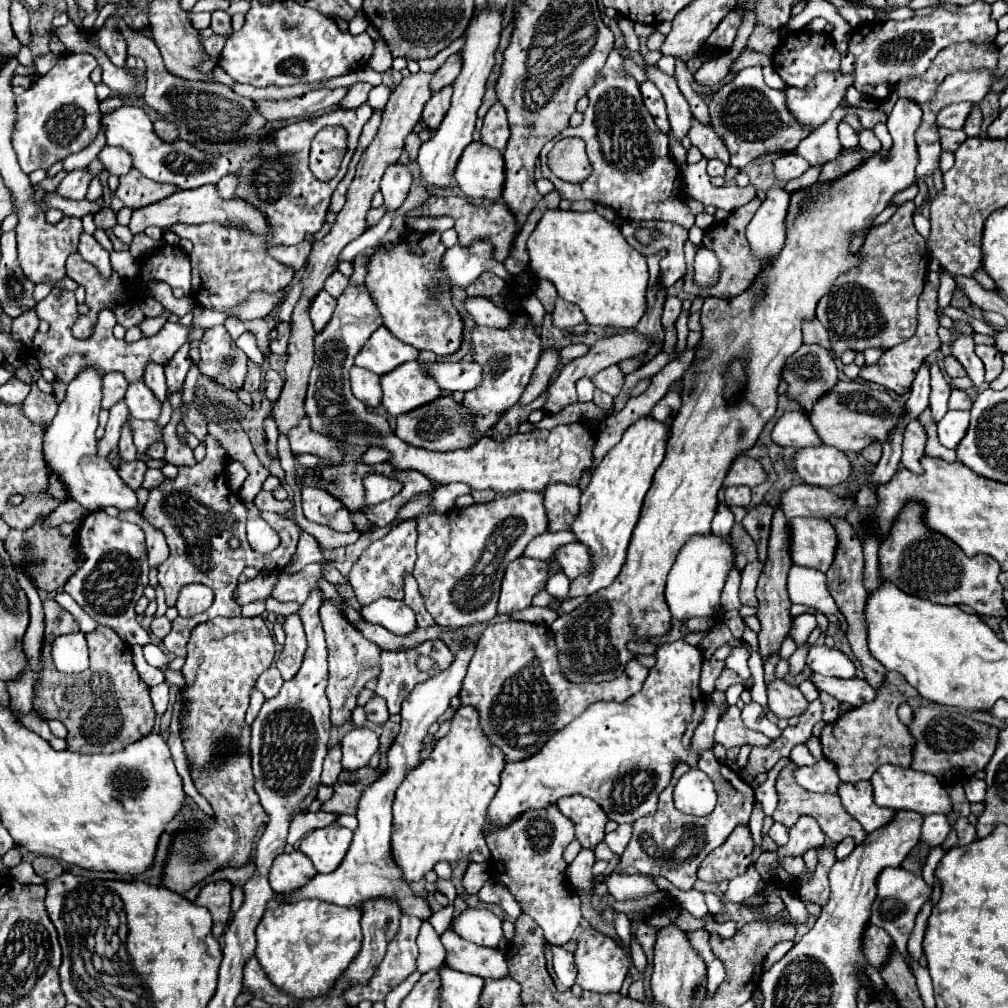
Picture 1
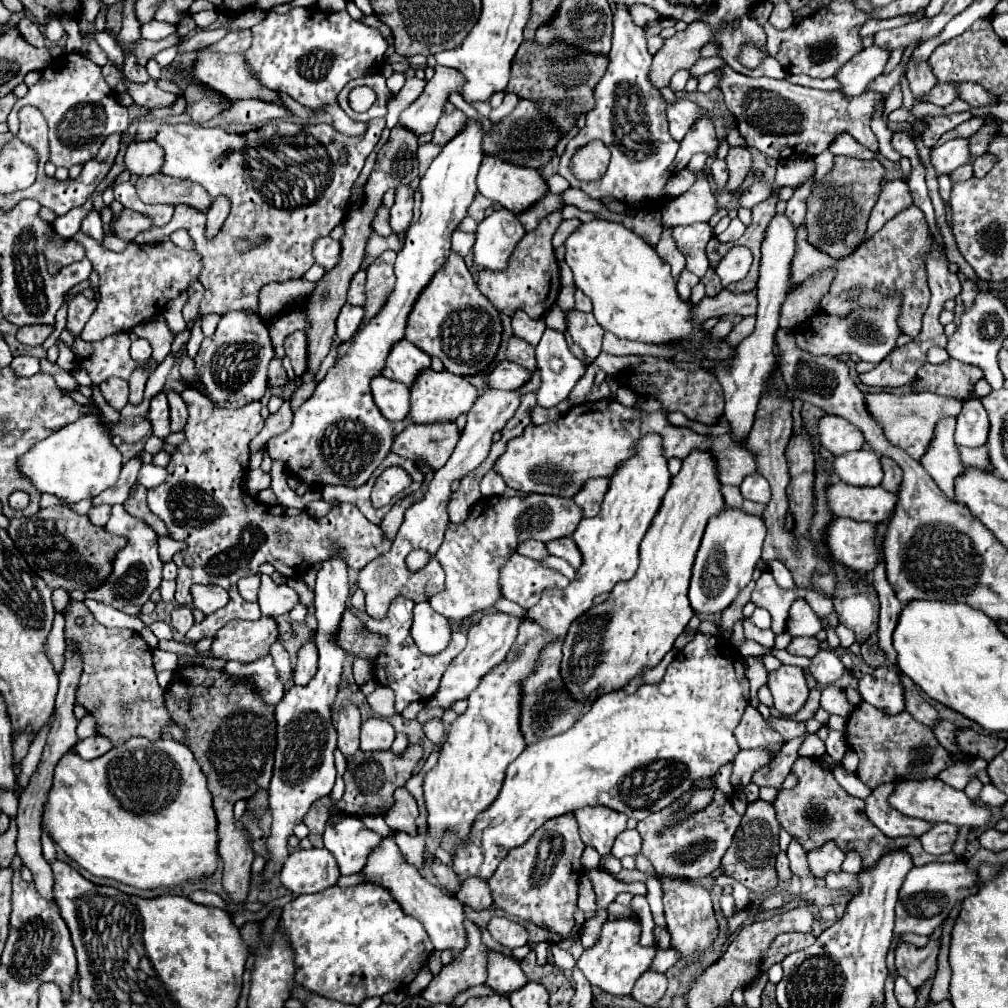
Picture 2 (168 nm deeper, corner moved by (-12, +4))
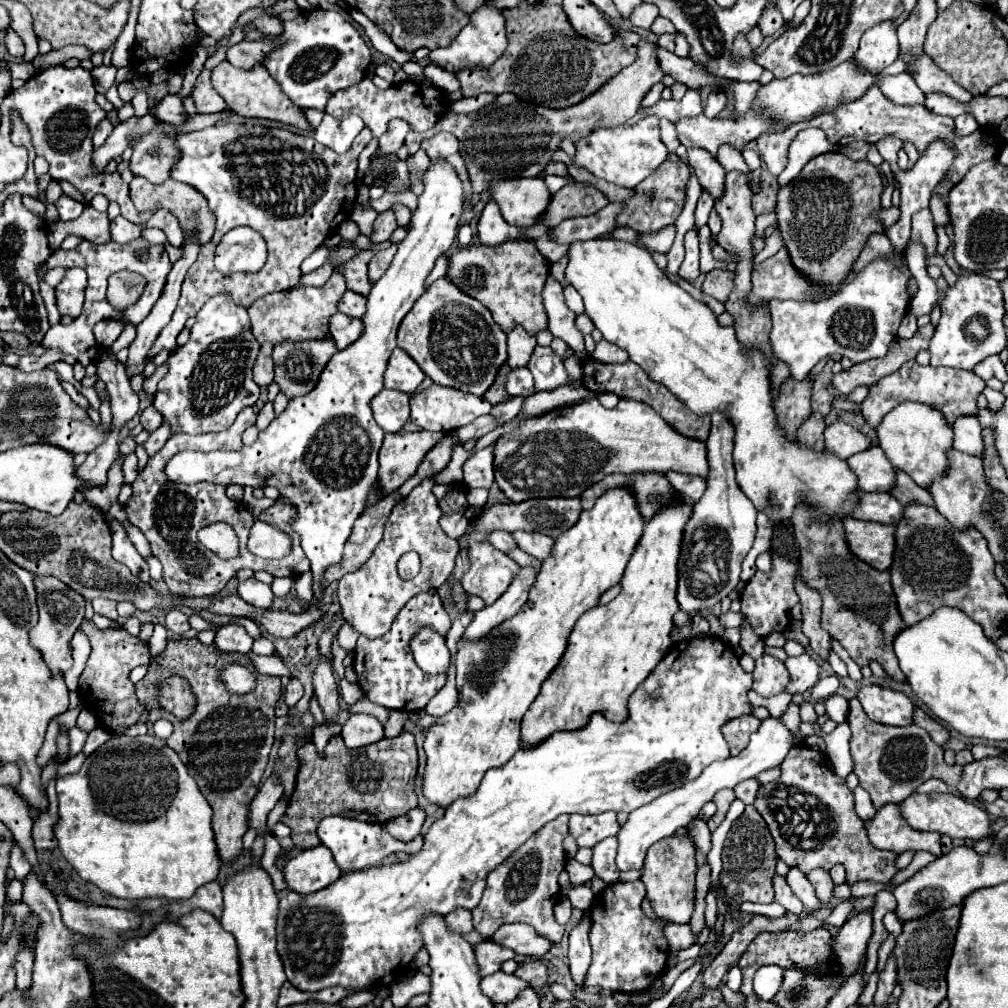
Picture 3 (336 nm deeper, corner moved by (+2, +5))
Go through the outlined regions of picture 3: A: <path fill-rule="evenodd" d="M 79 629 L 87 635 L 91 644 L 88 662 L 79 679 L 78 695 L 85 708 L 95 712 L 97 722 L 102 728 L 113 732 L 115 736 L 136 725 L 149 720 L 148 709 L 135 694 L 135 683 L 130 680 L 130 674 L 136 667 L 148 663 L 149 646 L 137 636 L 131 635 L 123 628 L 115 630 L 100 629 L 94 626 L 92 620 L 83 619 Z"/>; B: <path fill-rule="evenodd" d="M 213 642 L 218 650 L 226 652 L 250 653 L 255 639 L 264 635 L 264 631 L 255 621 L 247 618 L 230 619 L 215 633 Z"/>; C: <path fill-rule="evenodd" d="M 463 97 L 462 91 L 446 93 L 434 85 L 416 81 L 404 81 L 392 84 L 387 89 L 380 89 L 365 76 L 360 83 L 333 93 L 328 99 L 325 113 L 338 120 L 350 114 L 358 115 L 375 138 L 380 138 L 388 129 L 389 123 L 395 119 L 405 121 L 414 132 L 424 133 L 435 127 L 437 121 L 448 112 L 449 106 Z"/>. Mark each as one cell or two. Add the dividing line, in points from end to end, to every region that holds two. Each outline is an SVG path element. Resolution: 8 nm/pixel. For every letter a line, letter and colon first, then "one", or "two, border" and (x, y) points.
A: one
B: two, border (228, 624), (239, 624), (254, 640)
C: one

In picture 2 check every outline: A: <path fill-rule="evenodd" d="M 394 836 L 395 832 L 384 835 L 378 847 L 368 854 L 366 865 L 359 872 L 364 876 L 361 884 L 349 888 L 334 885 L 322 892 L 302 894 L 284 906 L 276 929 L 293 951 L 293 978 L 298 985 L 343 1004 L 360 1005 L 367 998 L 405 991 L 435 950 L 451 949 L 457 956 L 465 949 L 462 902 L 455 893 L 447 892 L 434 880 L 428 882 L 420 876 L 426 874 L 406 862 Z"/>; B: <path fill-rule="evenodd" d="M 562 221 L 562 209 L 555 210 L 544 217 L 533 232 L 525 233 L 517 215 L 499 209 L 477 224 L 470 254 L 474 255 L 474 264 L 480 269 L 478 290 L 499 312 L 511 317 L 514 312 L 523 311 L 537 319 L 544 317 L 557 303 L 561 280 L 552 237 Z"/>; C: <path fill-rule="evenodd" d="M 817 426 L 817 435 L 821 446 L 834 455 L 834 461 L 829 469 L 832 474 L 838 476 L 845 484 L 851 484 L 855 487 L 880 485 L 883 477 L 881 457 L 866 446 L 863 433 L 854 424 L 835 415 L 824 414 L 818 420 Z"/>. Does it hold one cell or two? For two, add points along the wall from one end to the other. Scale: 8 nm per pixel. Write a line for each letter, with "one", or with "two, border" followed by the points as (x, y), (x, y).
A: two, border (361, 884), (367, 883), (381, 886), (406, 913), (423, 925), (430, 944), (435, 949)
B: two, border (525, 233), (517, 242), (509, 256), (508, 265), (503, 270), (480, 270)
C: two, border (865, 446), (849, 450), (834, 455)

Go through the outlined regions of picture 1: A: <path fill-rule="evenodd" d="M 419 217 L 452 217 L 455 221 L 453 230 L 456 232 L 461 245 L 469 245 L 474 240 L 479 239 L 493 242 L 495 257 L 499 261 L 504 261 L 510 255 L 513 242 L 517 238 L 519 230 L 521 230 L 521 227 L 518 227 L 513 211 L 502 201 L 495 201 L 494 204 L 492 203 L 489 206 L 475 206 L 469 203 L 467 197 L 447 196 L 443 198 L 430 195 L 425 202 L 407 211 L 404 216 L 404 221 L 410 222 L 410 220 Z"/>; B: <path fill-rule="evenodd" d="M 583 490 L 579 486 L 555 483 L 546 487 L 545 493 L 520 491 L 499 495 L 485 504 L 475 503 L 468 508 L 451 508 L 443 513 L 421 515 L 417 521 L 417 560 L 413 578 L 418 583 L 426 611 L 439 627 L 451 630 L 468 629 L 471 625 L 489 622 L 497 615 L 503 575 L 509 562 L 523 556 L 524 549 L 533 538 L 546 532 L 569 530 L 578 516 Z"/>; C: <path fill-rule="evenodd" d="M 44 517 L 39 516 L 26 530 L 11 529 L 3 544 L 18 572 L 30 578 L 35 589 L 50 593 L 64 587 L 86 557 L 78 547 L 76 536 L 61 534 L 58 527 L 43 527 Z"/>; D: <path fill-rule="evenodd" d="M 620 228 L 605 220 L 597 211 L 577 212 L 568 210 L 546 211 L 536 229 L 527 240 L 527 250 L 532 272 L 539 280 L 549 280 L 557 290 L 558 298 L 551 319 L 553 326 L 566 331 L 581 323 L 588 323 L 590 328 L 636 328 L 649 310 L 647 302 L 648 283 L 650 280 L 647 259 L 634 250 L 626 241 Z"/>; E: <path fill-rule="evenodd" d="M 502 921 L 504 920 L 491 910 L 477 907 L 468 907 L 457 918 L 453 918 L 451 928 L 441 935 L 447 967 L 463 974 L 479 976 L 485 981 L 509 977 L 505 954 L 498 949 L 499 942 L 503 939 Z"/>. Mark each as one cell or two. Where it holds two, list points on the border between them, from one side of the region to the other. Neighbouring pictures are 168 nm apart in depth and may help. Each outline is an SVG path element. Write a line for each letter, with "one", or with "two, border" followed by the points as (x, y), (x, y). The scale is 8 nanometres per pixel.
A: one
B: two, border (543, 493), (542, 500), (548, 518), (549, 531)
C: one
D: two, border (558, 297), (561, 296), (576, 305), (581, 311), (585, 322)
E: two, border (450, 928), (473, 943), (497, 947)

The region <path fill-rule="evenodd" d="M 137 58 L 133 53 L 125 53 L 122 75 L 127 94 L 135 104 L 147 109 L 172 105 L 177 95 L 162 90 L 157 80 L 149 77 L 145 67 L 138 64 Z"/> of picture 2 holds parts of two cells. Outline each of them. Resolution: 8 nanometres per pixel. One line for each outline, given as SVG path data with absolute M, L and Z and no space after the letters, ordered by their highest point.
M125 53L122 75L132 82L146 83L149 80L148 72L138 64L137 58L133 53Z
M125 76L123 77L127 94L131 96L133 102L147 109L167 107L172 105L177 95L171 92L165 92L160 88L157 80L149 77L146 83L132 82Z

